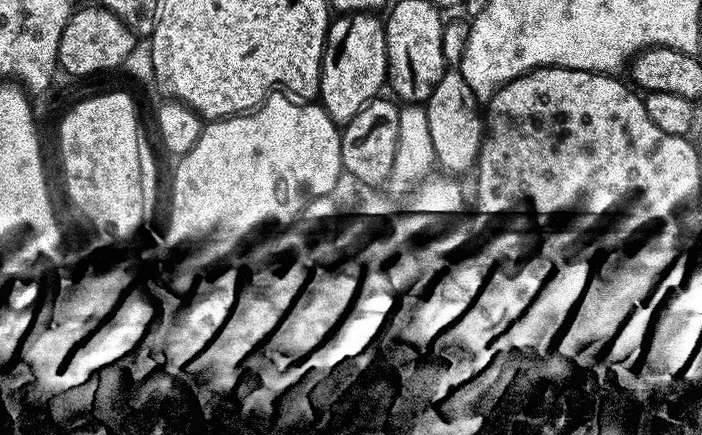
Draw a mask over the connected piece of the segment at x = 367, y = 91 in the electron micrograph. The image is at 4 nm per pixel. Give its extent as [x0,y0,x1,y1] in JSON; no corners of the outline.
[318,12,388,126]

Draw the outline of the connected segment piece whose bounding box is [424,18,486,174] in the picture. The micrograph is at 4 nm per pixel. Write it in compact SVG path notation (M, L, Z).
M449 19L442 30L442 54L445 61L452 67L444 71L438 86L434 86L434 94L430 94L424 108L431 155L435 163L437 160L442 166L440 168L448 174L471 173L475 169L476 162L480 158L480 145L484 142L486 131L486 120L482 115L481 101L476 99L474 90L470 90L470 82L466 82L459 67L456 67L466 50L470 27L467 19L459 19Z

